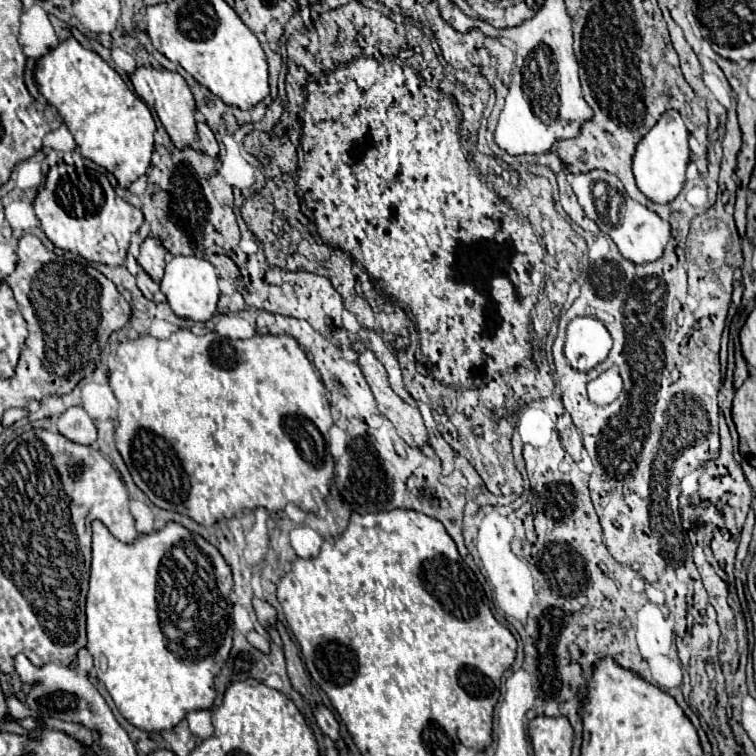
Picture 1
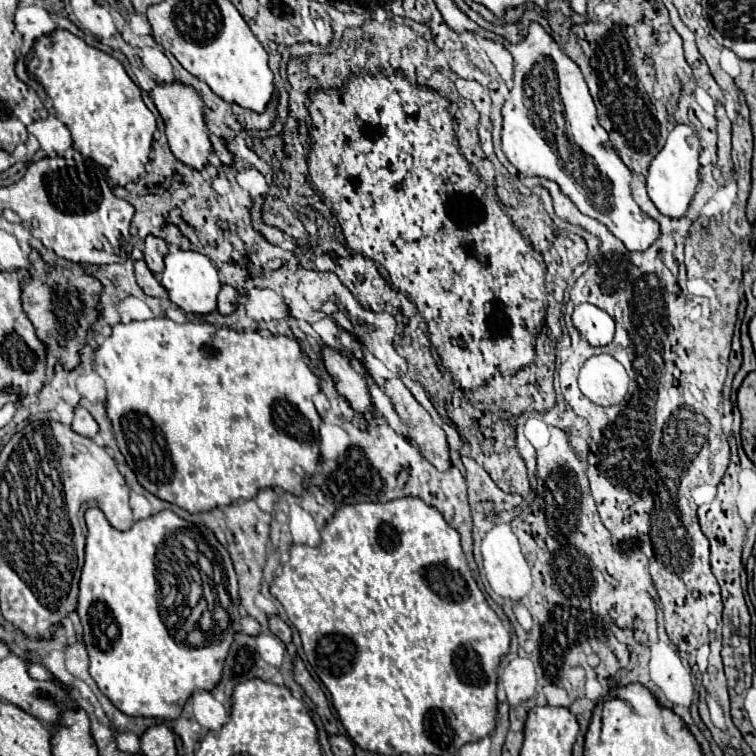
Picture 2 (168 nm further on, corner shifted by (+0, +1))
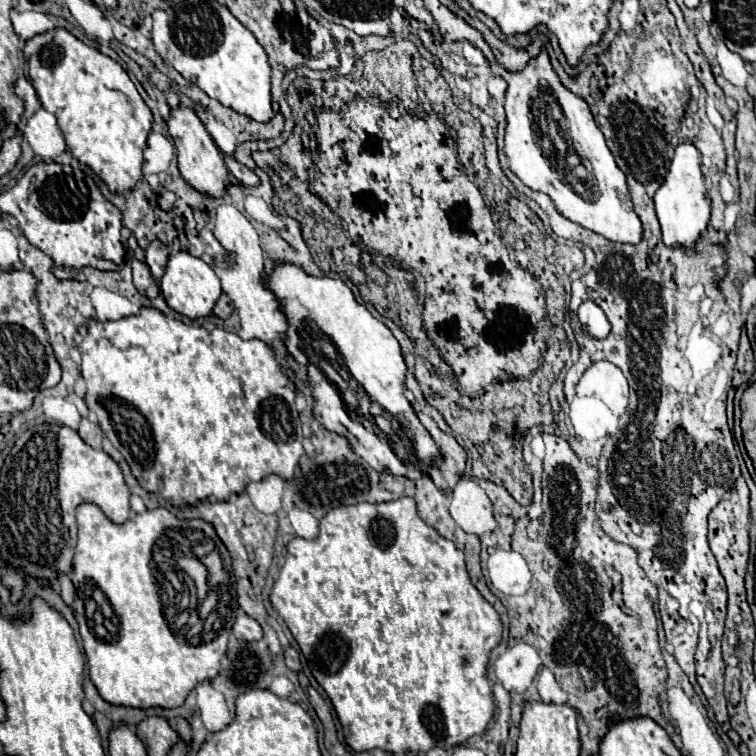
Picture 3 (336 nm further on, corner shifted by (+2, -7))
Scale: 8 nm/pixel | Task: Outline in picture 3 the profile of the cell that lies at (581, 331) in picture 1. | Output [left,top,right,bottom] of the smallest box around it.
[579,300,611,338]

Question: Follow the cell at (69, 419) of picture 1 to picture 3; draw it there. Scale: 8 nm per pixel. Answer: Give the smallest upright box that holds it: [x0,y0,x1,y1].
[79,418,103,448]

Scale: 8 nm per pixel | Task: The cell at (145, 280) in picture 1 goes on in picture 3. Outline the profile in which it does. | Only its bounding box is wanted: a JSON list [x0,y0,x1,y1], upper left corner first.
[133,260,159,298]

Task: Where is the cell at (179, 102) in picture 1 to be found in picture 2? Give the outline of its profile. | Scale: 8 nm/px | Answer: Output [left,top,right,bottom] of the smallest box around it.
[149,82,213,170]

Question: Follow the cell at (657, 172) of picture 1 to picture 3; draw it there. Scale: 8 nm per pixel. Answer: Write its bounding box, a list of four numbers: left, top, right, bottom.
[655,142,711,252]

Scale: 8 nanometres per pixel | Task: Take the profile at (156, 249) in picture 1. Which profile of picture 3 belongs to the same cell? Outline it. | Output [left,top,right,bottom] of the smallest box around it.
[145,240,169,280]

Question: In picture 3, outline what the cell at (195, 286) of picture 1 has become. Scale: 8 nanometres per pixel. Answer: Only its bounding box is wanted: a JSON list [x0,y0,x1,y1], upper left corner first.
[161,252,221,320]

